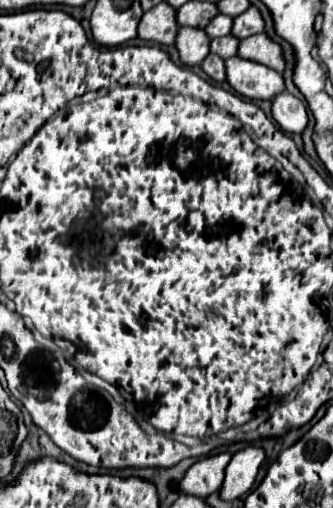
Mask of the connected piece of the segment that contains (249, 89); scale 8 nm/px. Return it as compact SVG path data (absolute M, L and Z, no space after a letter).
M229 57L225 61L227 83L247 99L273 99L285 91L283 77L261 63L247 61L241 57Z

